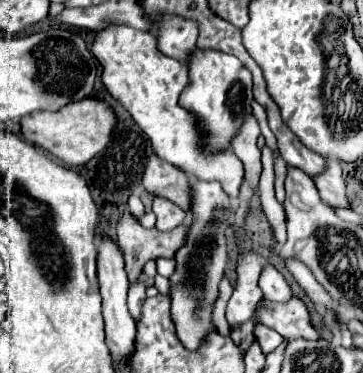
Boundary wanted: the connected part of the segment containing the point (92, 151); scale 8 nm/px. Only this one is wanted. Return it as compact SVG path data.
M87 97L83 101L61 107L61 111L53 111L53 113L39 111L39 113L27 115L19 121L19 127L27 141L45 149L55 159L77 167L77 165L85 165L89 159L93 159L99 151L107 147L109 135L115 127L115 115L105 101Z

